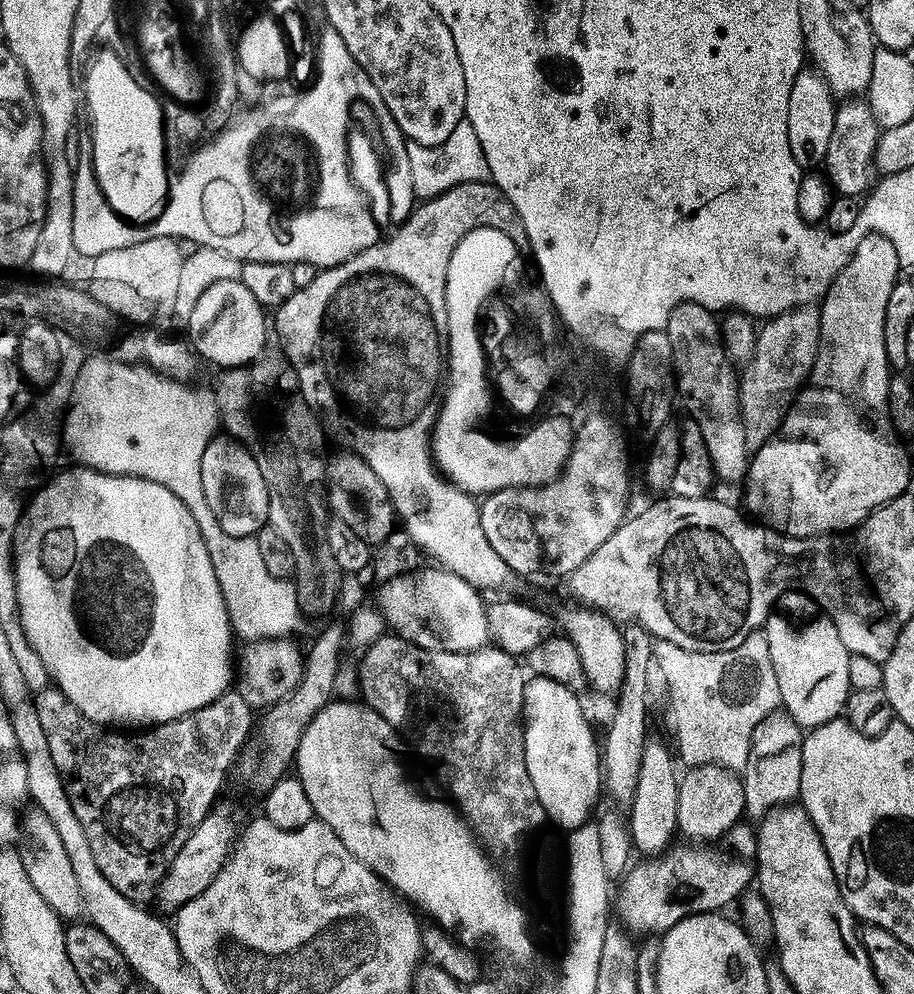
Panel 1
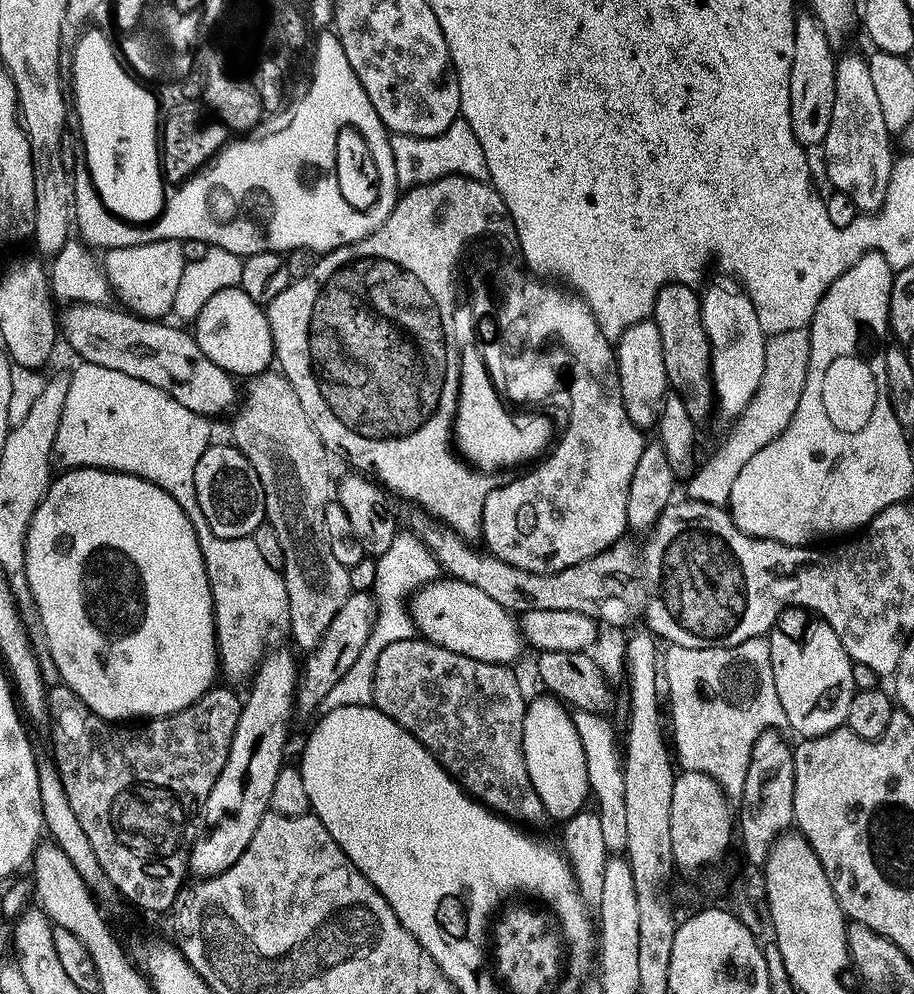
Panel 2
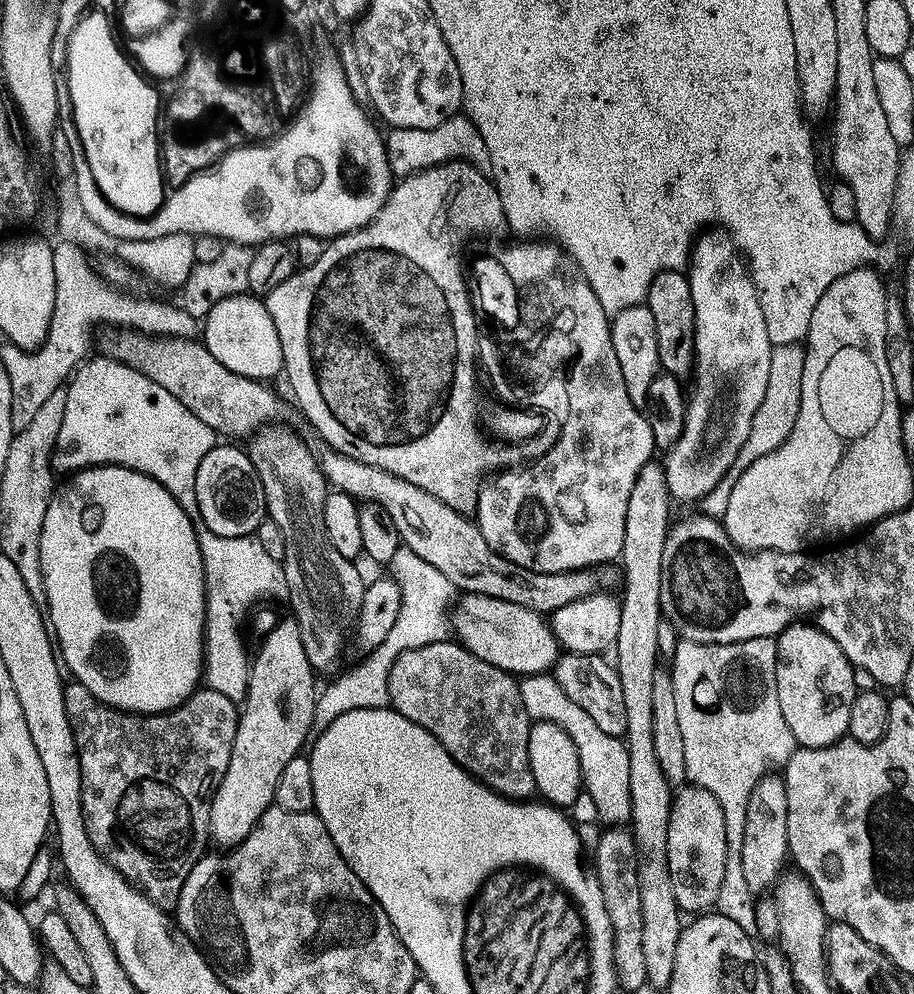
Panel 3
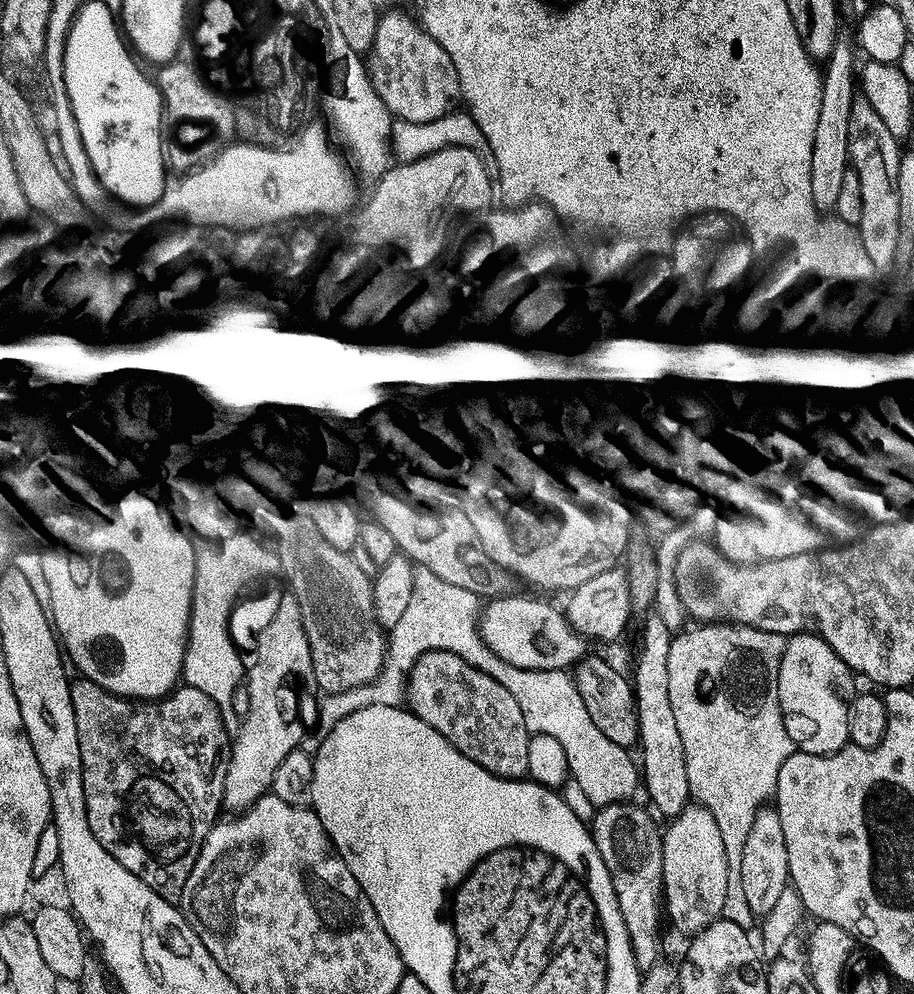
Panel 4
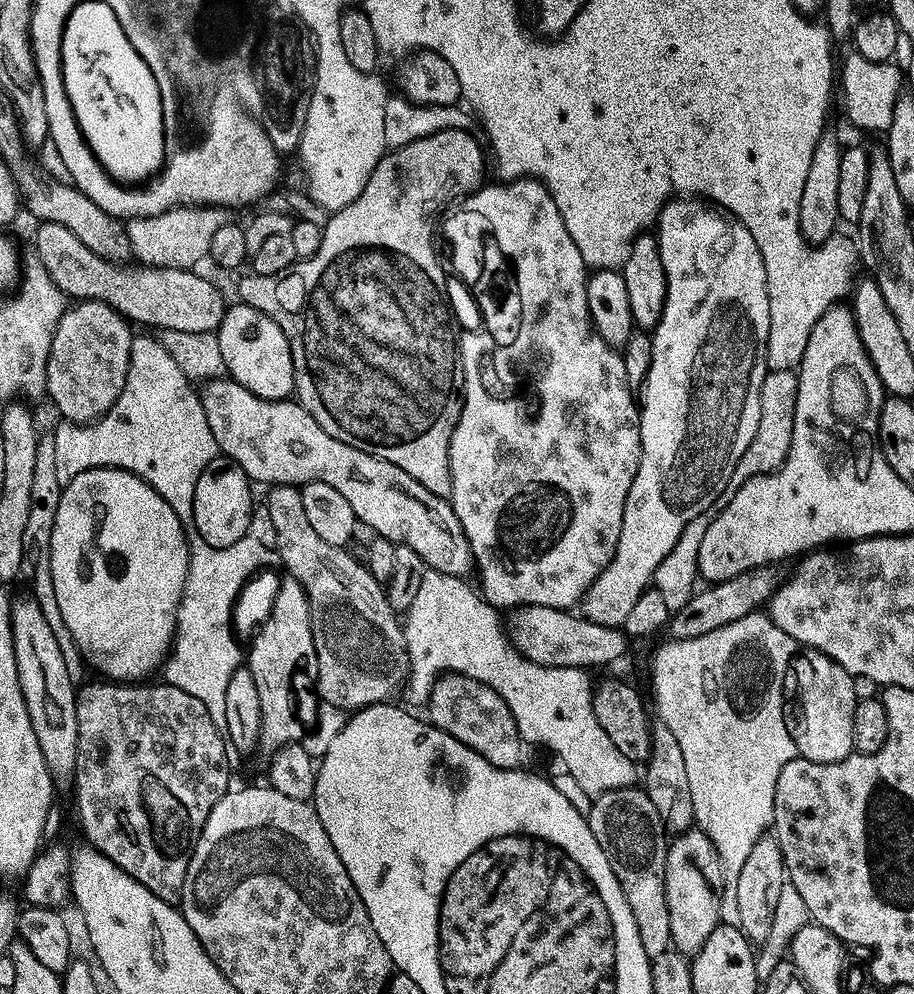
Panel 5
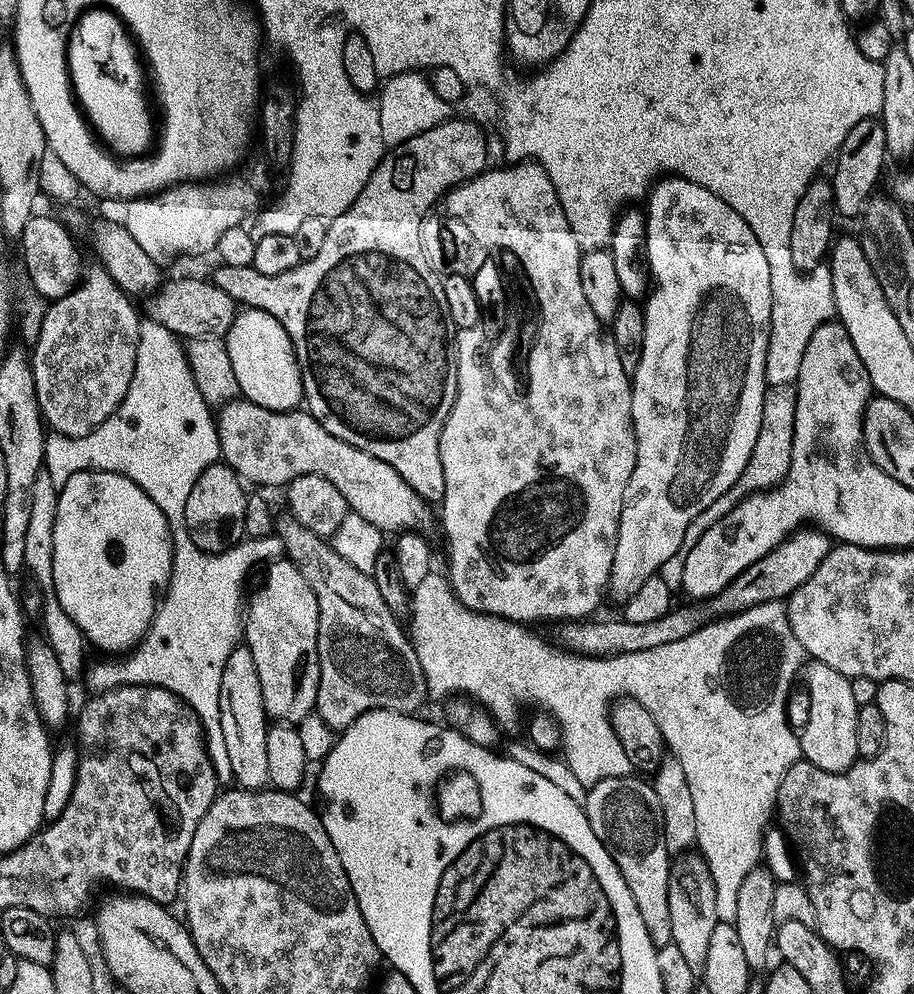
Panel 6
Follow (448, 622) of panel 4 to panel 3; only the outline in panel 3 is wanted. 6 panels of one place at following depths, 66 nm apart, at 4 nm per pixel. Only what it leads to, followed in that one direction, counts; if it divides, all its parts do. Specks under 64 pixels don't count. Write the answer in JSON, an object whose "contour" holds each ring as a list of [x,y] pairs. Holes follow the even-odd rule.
{"contour":[[[404,545],[394,552],[388,565],[388,574],[401,592],[402,602],[396,621],[382,644],[369,651],[363,664],[338,677],[325,691],[323,689],[317,695],[314,714],[311,715],[311,730],[304,739],[305,747],[310,748],[314,745],[317,738],[325,732],[326,727],[330,726],[330,722],[340,717],[342,713],[348,713],[354,709],[387,707],[390,702],[388,699],[389,671],[397,657],[408,649],[420,649],[424,645],[447,639],[449,635],[449,610],[456,594],[456,589],[449,579],[443,577],[434,566],[430,565],[430,562],[423,561],[418,554],[414,554]],[[548,674],[525,676],[519,681],[520,701],[533,721],[548,720],[557,724],[572,740],[578,752],[580,778],[583,791],[592,799],[596,812],[604,820],[631,821],[632,812],[626,807],[628,802],[628,754],[621,741],[615,736],[607,736],[594,726],[594,718],[581,713],[580,707],[566,694],[556,680]]]}

